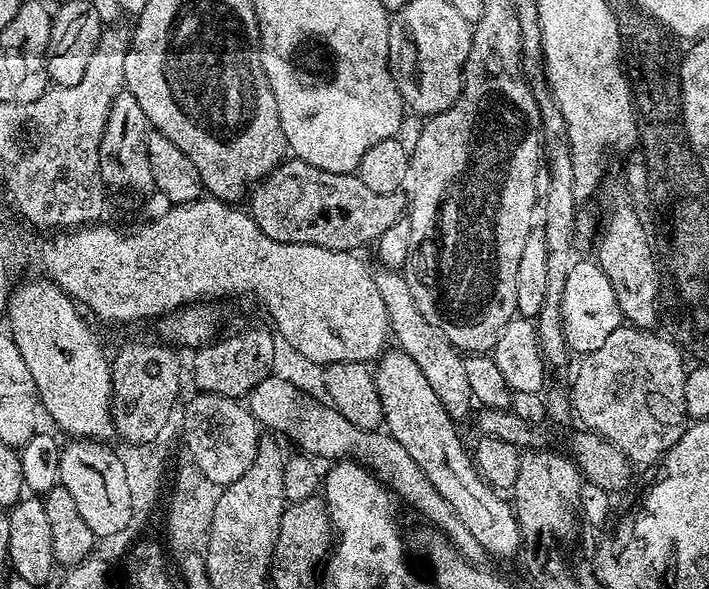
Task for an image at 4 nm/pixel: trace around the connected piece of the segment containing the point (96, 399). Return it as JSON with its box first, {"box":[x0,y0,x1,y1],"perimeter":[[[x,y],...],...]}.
{"box":[6,278,113,441],"perimeter":[[[47,278],[28,280],[17,283],[8,299],[6,317],[7,331],[12,341],[22,350],[22,358],[26,362],[30,374],[34,377],[36,394],[40,398],[41,409],[72,438],[95,438],[107,441],[113,435],[112,426],[112,365],[110,356],[104,353],[98,337],[92,328],[80,317],[81,309],[72,297],[65,294],[57,284]]]}

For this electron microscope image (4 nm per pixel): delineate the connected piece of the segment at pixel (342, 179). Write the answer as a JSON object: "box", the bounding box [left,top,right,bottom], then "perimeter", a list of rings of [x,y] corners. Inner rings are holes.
{"box":[250,158,410,252],"perimeter":[[[295,158],[281,160],[280,165],[267,178],[255,185],[251,200],[250,215],[262,234],[277,240],[279,244],[313,244],[335,252],[352,252],[360,250],[356,248],[370,243],[371,240],[372,243],[379,241],[380,236],[390,230],[390,226],[405,219],[406,209],[410,204],[409,197],[403,191],[378,193],[370,190],[356,174],[318,170],[318,166],[310,166],[305,160]]]}

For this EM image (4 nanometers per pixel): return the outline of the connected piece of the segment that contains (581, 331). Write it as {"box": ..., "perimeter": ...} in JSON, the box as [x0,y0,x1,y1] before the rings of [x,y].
{"box":[562,259,622,354],"perimeter":[[[577,259],[575,266],[566,277],[566,291],[562,294],[562,326],[566,342],[573,353],[587,354],[598,350],[614,330],[621,327],[622,317],[618,298],[610,278],[601,270],[595,259]]]}

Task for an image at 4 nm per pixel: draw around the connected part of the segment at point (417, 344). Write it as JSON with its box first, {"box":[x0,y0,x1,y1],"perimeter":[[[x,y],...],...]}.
{"box":[375,270,474,422],"perimeter":[[[384,270],[388,272],[375,273],[378,294],[382,294],[382,302],[386,302],[386,314],[388,315],[388,327],[394,340],[397,340],[399,351],[410,354],[414,362],[418,362],[418,370],[426,374],[434,394],[438,394],[438,402],[446,406],[446,414],[457,422],[471,417],[474,412],[474,401],[470,390],[470,381],[466,379],[466,366],[464,356],[452,343],[444,337],[442,330],[426,318],[422,318],[422,310],[418,310],[418,302],[414,302],[414,294],[410,292],[410,286],[404,281],[403,275],[396,270]]]}

